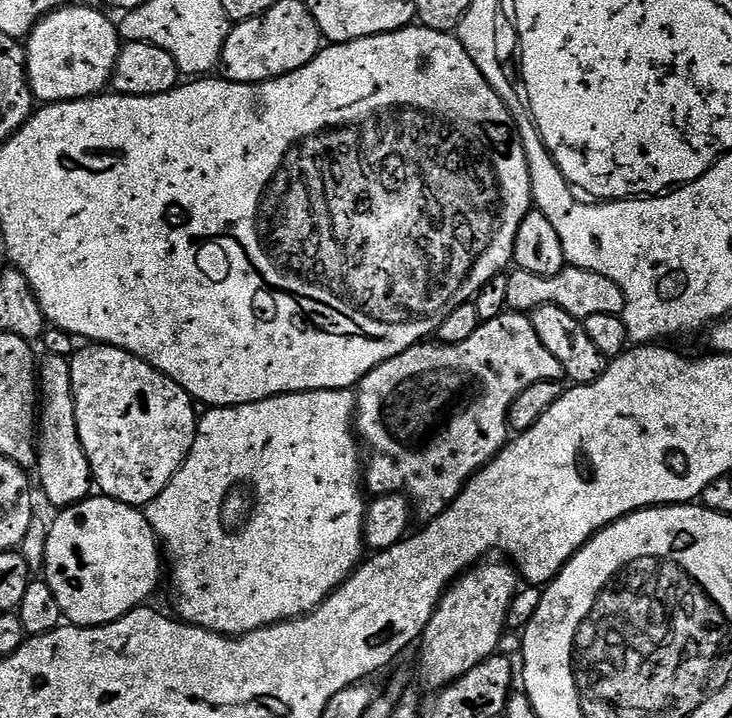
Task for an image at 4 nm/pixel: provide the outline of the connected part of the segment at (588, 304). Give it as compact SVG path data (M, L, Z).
M566 266L553 276L530 274L519 267L512 271L507 273L508 281L506 282L506 302L511 311L531 314L538 306L549 304L566 310L566 314L570 314L575 320L581 322L594 314L619 316L624 311L624 295L620 287L610 278L594 270Z

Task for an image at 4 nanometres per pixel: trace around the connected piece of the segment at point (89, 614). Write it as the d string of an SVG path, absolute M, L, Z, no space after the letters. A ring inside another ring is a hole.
M103 494L80 500L64 508L51 521L46 538L46 554L42 561L43 579L47 580L54 598L58 598L60 615L77 628L97 628L114 622L141 607L160 584L162 549L147 515L139 507L123 504Z

